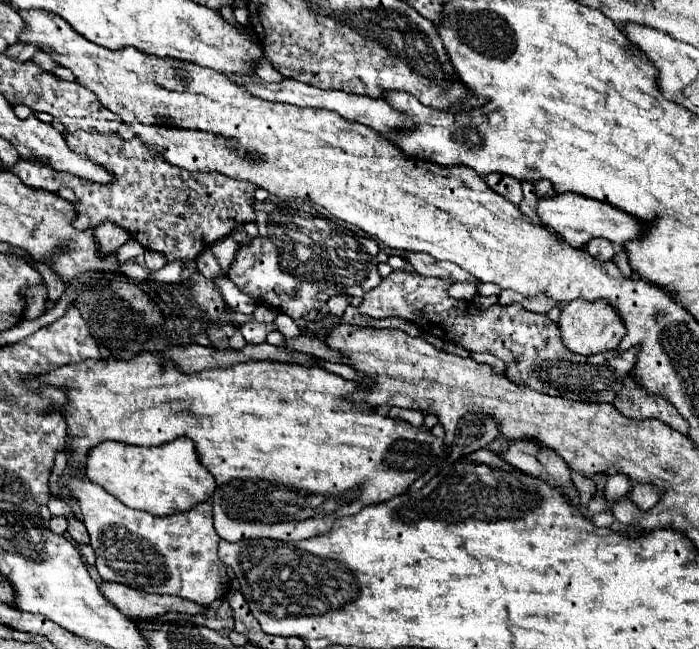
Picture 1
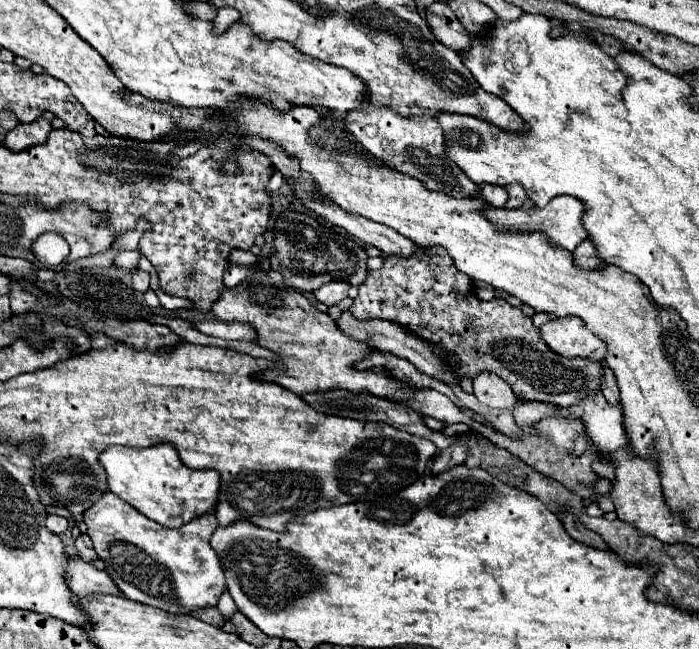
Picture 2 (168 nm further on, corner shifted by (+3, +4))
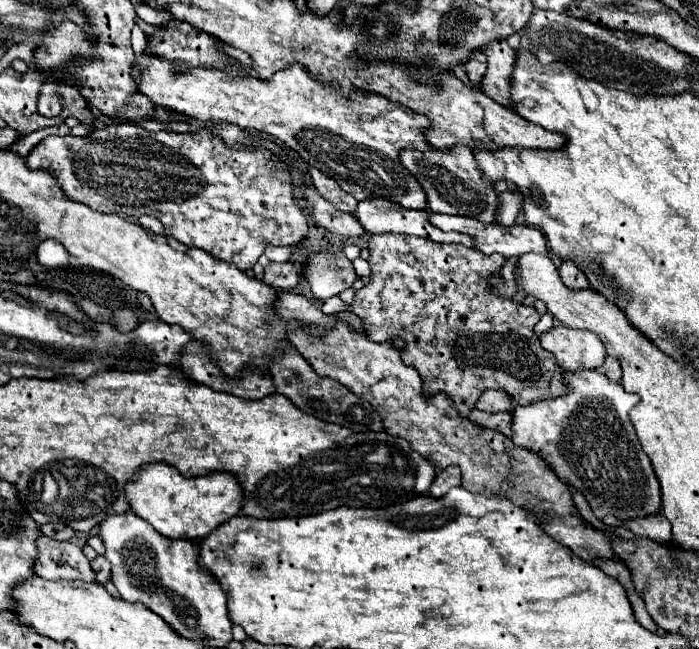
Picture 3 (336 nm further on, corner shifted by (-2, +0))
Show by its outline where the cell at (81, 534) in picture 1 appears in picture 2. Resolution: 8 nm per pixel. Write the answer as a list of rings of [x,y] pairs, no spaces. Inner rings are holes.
[[[80,534],[80,536],[76,538],[76,550],[78,550],[78,556],[80,556],[84,562],[92,562],[92,560],[98,558],[96,552],[94,552],[94,548],[92,548],[92,540],[88,538],[88,534]]]

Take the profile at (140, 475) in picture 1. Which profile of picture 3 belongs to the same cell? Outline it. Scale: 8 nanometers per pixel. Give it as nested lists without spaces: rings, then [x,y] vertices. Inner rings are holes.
[[[147,464],[137,480],[125,486],[131,510],[171,540],[203,540],[217,526],[241,512],[241,484],[229,472],[211,472],[209,478],[183,478],[167,464]]]

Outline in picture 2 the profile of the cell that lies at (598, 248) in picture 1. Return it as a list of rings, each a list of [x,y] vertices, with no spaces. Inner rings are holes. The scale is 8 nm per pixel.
[[[584,240],[576,250],[574,250],[574,262],[580,268],[594,270],[600,266],[600,256],[596,254],[596,248],[592,246],[592,240]]]

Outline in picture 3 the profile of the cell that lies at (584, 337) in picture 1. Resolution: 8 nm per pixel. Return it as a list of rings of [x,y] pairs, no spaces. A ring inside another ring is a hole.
[[[553,326],[549,332],[539,336],[539,342],[567,372],[595,370],[607,356],[597,334],[587,330]]]

